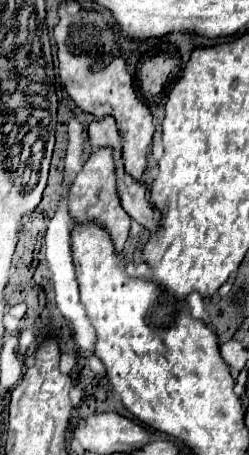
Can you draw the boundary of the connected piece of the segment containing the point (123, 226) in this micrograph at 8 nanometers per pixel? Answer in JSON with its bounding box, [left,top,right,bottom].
[69,148,131,252]

